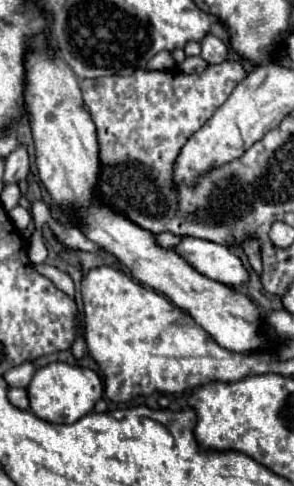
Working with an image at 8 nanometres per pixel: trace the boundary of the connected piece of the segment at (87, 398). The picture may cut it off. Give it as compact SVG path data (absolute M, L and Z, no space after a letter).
M52 362L48 366L38 368L32 382L28 384L30 410L38 418L56 424L72 424L80 420L84 414L94 410L94 404L102 398L102 394L104 394L104 384L94 370L70 366L66 362Z

